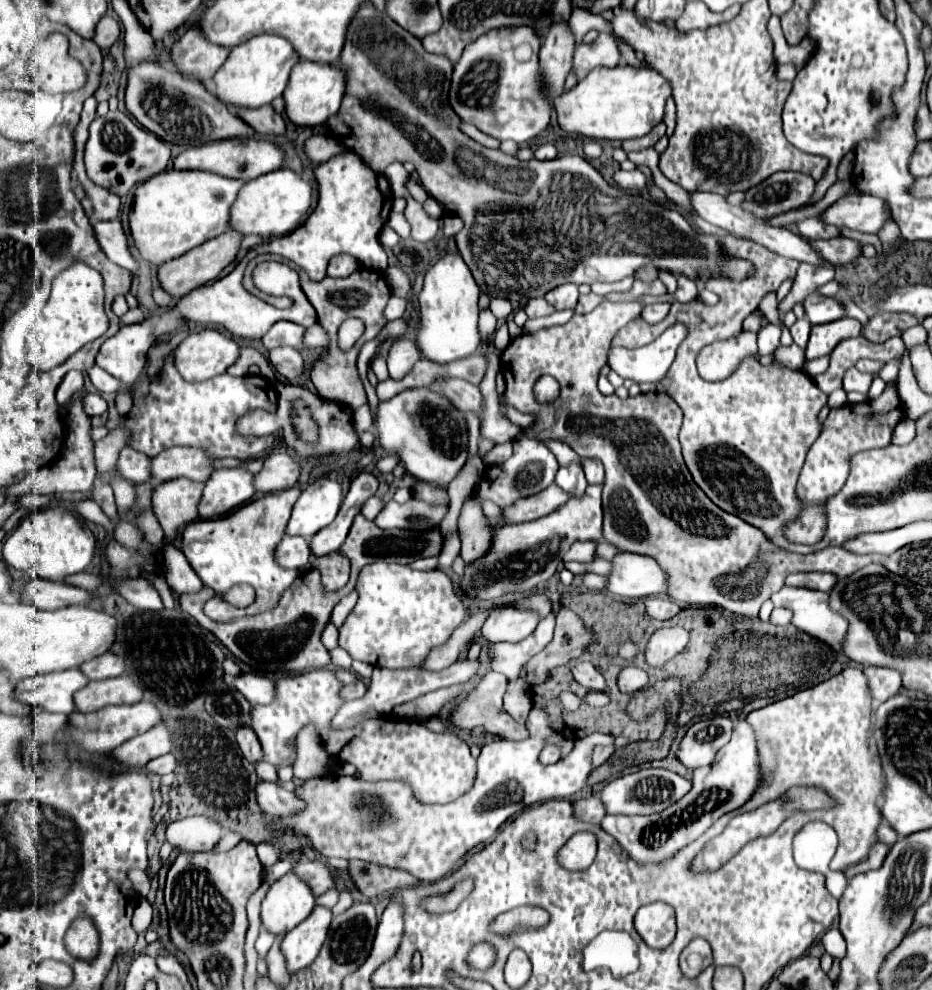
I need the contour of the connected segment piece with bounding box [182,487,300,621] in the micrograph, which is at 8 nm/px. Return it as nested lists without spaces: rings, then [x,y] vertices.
[[[292,487],[286,491],[268,493],[268,497],[260,497],[252,503],[242,505],[240,509],[220,517],[220,519],[204,519],[192,521],[184,527],[182,533],[182,553],[188,557],[196,575],[200,575],[202,583],[214,589],[216,593],[226,593],[234,585],[252,585],[256,591],[256,599],[252,605],[244,609],[232,607],[232,615],[224,615],[224,601],[210,599],[206,603],[206,615],[218,621],[232,621],[238,617],[250,617],[256,613],[264,613],[262,609],[272,609],[280,601],[284,589],[288,589],[294,579],[300,575],[298,569],[284,569],[276,561],[276,545],[286,535],[288,517],[292,505],[300,497],[300,489]]]

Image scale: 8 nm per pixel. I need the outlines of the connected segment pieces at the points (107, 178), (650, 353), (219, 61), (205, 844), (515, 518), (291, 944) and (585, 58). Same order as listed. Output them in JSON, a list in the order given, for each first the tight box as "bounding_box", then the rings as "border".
[{"bounding_box":[84,111,170,197],"border":[[[108,111],[108,115],[96,117],[90,123],[90,137],[86,143],[84,161],[88,177],[94,183],[102,185],[110,193],[116,193],[118,197],[124,197],[134,185],[166,169],[170,161],[170,147],[154,133],[148,133],[148,129],[136,125],[126,113]]]},{"bounding_box":[608,323,688,383],"border":[[[676,323],[668,327],[656,341],[640,349],[610,347],[608,365],[624,379],[632,379],[636,383],[658,383],[670,369],[676,357],[676,349],[684,341],[686,333],[688,327],[684,323]]]},{"bounding_box":[172,25,230,81],"border":[[[192,25],[172,47],[172,63],[176,69],[200,81],[210,81],[224,65],[228,55],[230,49],[212,45],[212,41],[204,37],[200,25]]]},{"bounding_box":[166,815,226,853],"border":[[[204,815],[174,821],[166,829],[168,841],[178,849],[186,849],[190,853],[212,851],[220,843],[224,833],[226,831],[222,829],[220,821]]]},{"bounding_box":[504,485,572,523],"border":[[[550,485],[538,495],[532,495],[528,499],[516,501],[512,507],[504,509],[504,523],[526,523],[526,521],[536,521],[540,517],[546,517],[554,513],[560,505],[570,501],[572,495],[564,493],[558,485]]]},{"bounding_box":[282,905,332,973],"border":[[[316,905],[308,919],[304,919],[300,925],[296,925],[296,929],[290,929],[286,933],[282,941],[282,953],[286,957],[286,967],[290,973],[306,967],[318,957],[330,923],[332,911],[328,907]]]},{"bounding_box":[572,33,620,79],"border":[[[600,33],[600,37],[594,43],[582,43],[574,51],[574,61],[572,61],[572,71],[576,79],[584,79],[594,67],[616,67],[620,63],[620,51],[616,47],[616,41]]]}]

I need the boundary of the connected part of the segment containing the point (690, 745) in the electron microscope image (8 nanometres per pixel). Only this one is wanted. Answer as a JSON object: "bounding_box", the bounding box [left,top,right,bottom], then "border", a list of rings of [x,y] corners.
{"bounding_box":[676,715,734,767],"border":[[[714,715],[706,717],[702,721],[696,721],[686,737],[680,743],[680,749],[676,757],[686,767],[704,767],[710,765],[718,753],[720,747],[724,747],[730,741],[734,721],[730,717]]]}

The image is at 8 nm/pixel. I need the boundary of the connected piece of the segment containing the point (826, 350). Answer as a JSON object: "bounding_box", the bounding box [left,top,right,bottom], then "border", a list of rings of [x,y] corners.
{"bounding_box":[805,317,860,360],"border":[[[842,317],[824,325],[814,325],[810,332],[810,339],[805,349],[805,357],[807,360],[818,359],[824,355],[830,355],[832,349],[848,337],[858,337],[860,335],[860,321],[858,319],[850,319],[850,317]]]}

